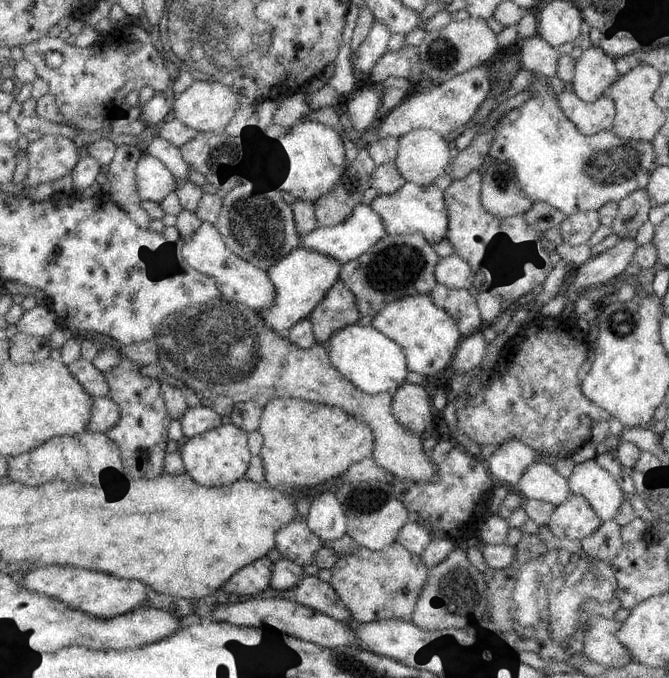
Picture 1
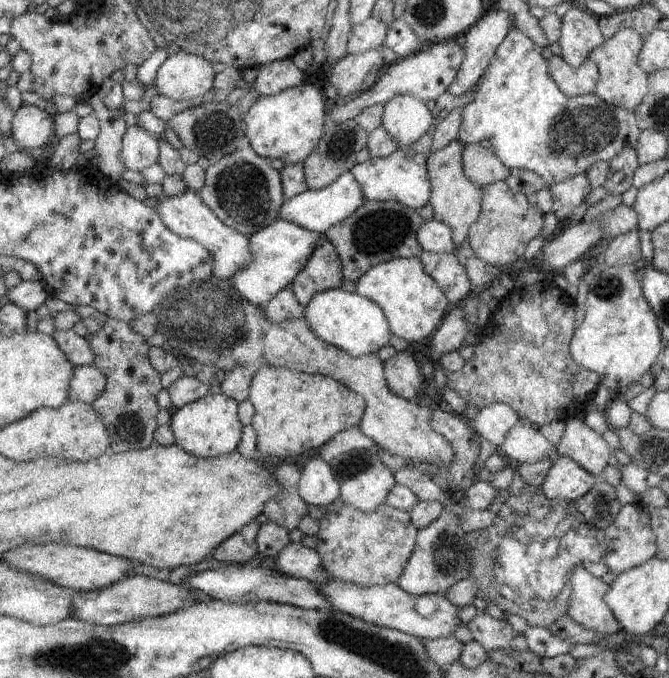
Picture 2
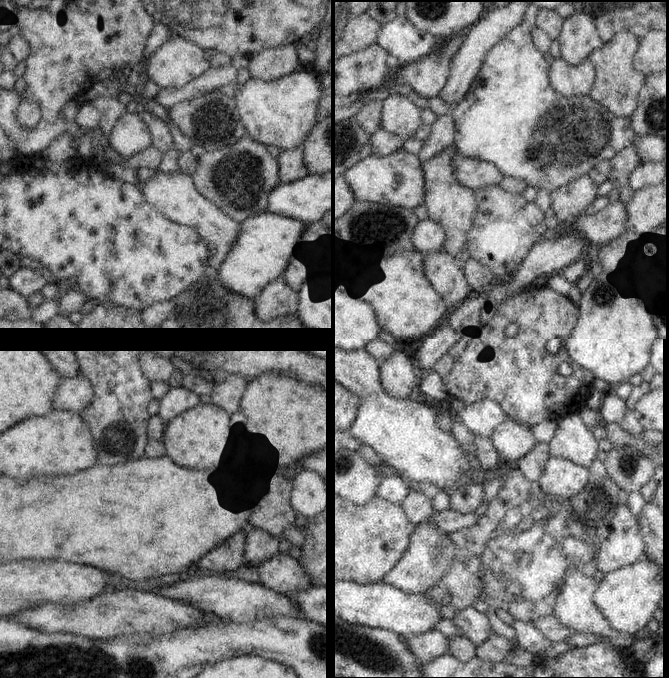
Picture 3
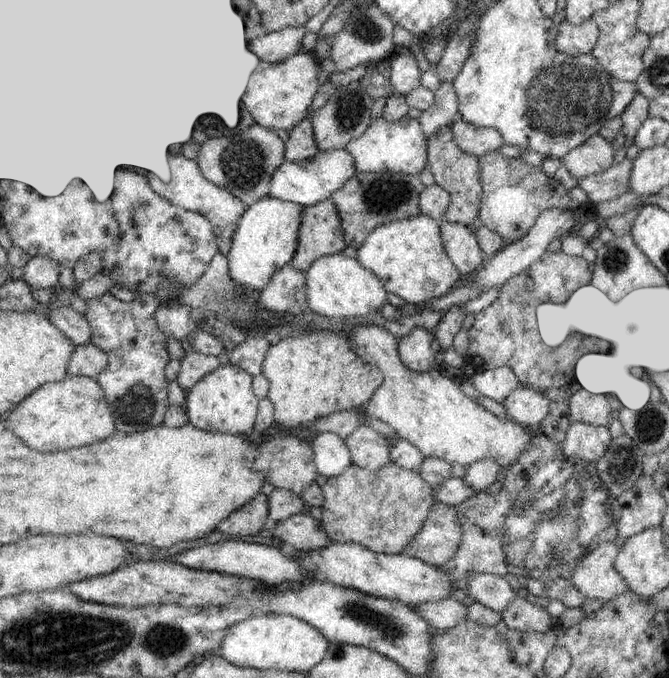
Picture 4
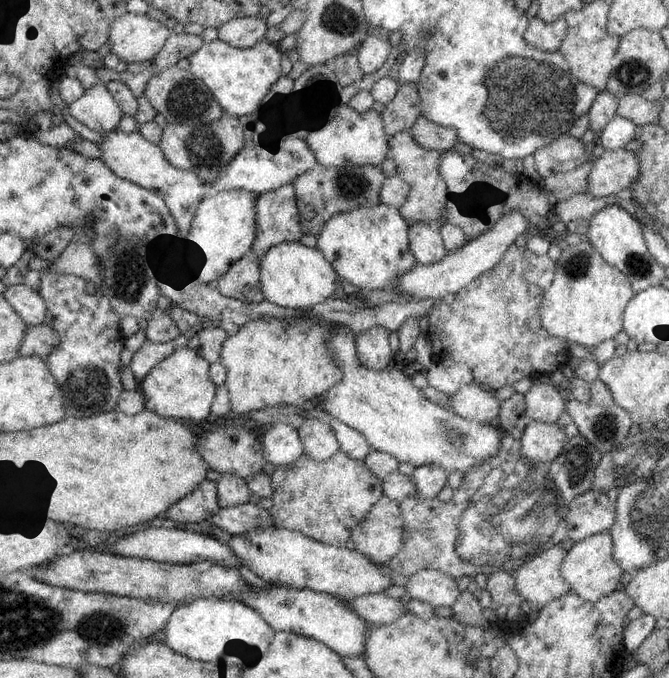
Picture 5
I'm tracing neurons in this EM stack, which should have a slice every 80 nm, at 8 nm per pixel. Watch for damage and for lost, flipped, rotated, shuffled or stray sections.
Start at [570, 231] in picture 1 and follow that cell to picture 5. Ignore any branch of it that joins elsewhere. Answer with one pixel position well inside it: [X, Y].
[563, 154]

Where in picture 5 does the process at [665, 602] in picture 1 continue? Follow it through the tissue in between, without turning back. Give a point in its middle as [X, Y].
[590, 569]

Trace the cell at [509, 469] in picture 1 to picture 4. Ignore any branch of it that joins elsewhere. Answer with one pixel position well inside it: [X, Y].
[497, 384]

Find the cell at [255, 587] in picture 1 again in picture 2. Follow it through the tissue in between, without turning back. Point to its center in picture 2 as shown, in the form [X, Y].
[239, 549]

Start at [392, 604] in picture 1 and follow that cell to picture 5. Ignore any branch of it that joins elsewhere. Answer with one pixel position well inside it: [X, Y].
[325, 500]

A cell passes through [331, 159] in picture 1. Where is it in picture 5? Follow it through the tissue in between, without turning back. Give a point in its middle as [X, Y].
[239, 79]

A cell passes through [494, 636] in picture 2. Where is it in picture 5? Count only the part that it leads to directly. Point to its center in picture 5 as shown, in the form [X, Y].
[436, 588]

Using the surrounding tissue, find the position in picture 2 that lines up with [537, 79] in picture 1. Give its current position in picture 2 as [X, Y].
[520, 43]

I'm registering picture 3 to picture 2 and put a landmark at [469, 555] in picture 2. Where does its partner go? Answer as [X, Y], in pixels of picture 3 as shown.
[462, 553]

